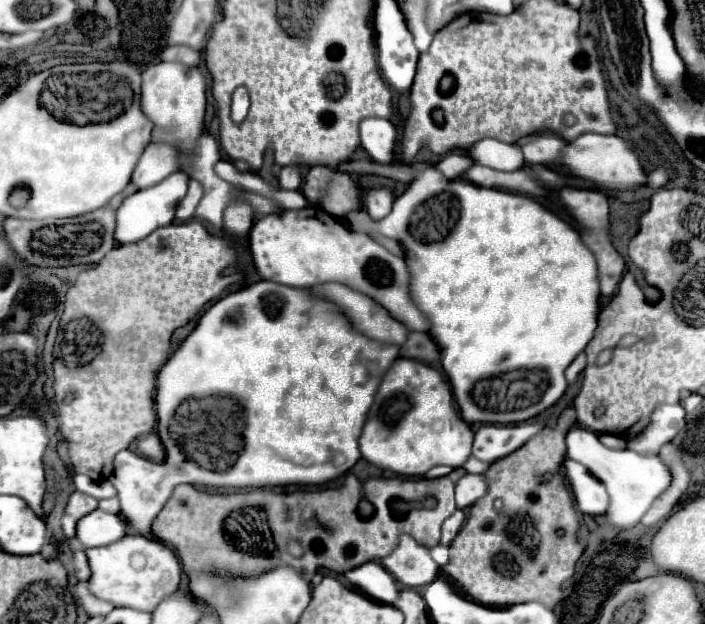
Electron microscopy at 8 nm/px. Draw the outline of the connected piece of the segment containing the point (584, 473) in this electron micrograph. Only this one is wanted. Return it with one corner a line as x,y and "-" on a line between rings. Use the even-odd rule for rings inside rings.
566,460
564,468
566,478
574,490
578,510
588,516
602,516
610,504
604,484
596,480
588,468
584,468
574,460

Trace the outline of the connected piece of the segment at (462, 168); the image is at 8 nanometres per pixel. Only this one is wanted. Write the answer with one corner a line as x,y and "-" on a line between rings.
450,152
450,154
446,154
436,166
438,166
438,170
440,170
446,178
454,180
454,178
458,178
460,174
464,174
464,172
472,166
472,160
470,160
468,156

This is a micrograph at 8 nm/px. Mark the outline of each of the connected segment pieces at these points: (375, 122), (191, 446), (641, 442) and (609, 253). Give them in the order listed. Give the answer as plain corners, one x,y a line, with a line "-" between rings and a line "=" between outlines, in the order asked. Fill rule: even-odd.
366,118
360,122
360,138
362,148
374,158
378,164
392,164
396,154
396,132
388,120
382,118
=
262,280
228,294
202,314
194,332
182,342
176,354
158,372
158,436
166,446
166,464
154,464
130,450
122,450
114,460
110,482
118,490
122,514
126,516
134,532
146,534
150,532
152,520
172,496
169,488
176,488
179,484
248,488
324,484
336,480
358,462
358,438
362,434
366,414
374,404
374,396
384,372
390,364
394,364
398,356
400,346
384,344
360,334
334,302
322,296
306,294
306,290
286,288
284,284
=
664,404
654,410
650,416
650,424
642,430
640,436
628,442
628,448
636,448
636,452
658,454
658,450
670,442
684,428
684,408
680,404
=
566,188
560,190
562,202
568,206
572,212
574,220
584,228
582,230
582,240
584,244
594,252
596,262
598,262
598,276
600,276
600,288
602,294
614,294
618,282
622,280
624,274
624,258
614,250
610,242
610,232
608,232
608,196
600,190
586,190
586,188

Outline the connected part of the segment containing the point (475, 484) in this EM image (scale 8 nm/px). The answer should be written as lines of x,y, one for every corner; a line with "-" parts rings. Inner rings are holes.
466,474
458,484
456,484
456,506
460,510
470,508
478,498
486,494
486,480
482,474

